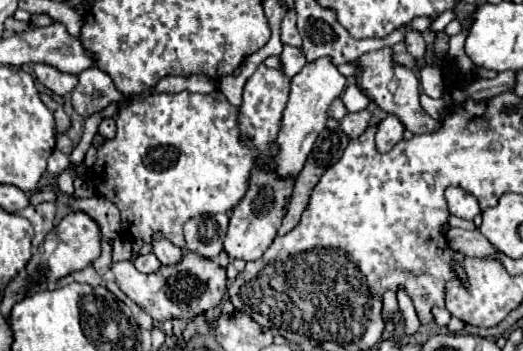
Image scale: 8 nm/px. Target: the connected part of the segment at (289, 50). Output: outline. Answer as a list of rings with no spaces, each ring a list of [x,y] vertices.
[[[284,46],[284,52],[282,52],[282,72],[292,78],[296,72],[302,70],[302,66],[306,64],[306,58],[304,58],[304,52],[302,48],[296,48],[296,46]]]

